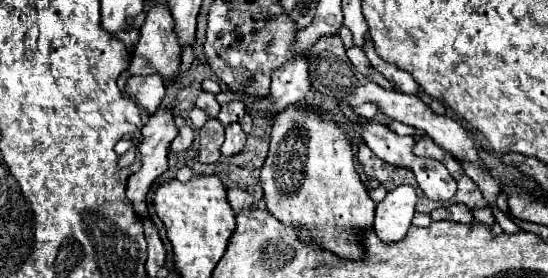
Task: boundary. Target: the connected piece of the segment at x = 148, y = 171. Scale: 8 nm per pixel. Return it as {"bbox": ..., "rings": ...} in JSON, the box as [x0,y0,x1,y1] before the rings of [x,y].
{"bbox":[126,108,178,216],"rings":[[[160,108],[154,116],[148,118],[148,122],[142,126],[142,140],[138,144],[138,150],[140,150],[140,170],[134,172],[130,178],[128,178],[128,188],[126,188],[126,196],[128,200],[134,204],[134,210],[136,214],[140,216],[148,216],[148,204],[146,204],[146,194],[150,190],[150,186],[168,170],[168,148],[170,148],[170,142],[176,138],[178,134],[178,128],[174,124],[174,116],[172,116],[172,110],[170,108]]]}

